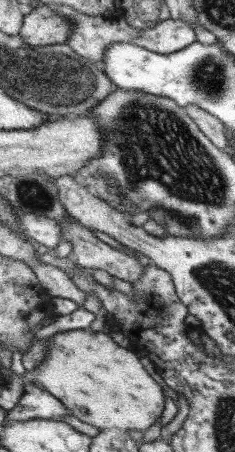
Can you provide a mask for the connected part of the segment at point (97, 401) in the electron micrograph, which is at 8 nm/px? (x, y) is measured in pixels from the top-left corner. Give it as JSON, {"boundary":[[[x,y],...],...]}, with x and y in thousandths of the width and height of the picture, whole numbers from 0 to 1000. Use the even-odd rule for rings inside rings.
{"boundary":[[[379,726],[251,732],[209,741],[200,759],[187,792],[140,819],[98,825],[98,847],[162,843],[191,865],[247,883],[302,920],[421,951],[506,947],[617,954],[672,931],[698,905],[685,856],[617,823],[587,783],[562,770],[523,770],[485,759],[464,739],[400,735]]]}

